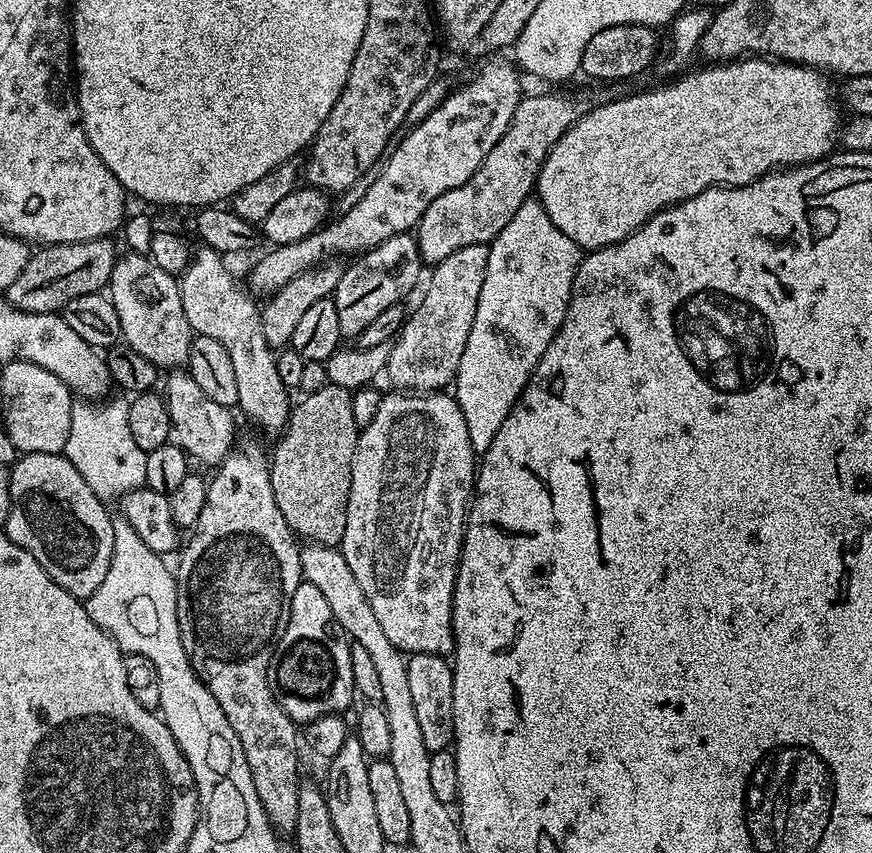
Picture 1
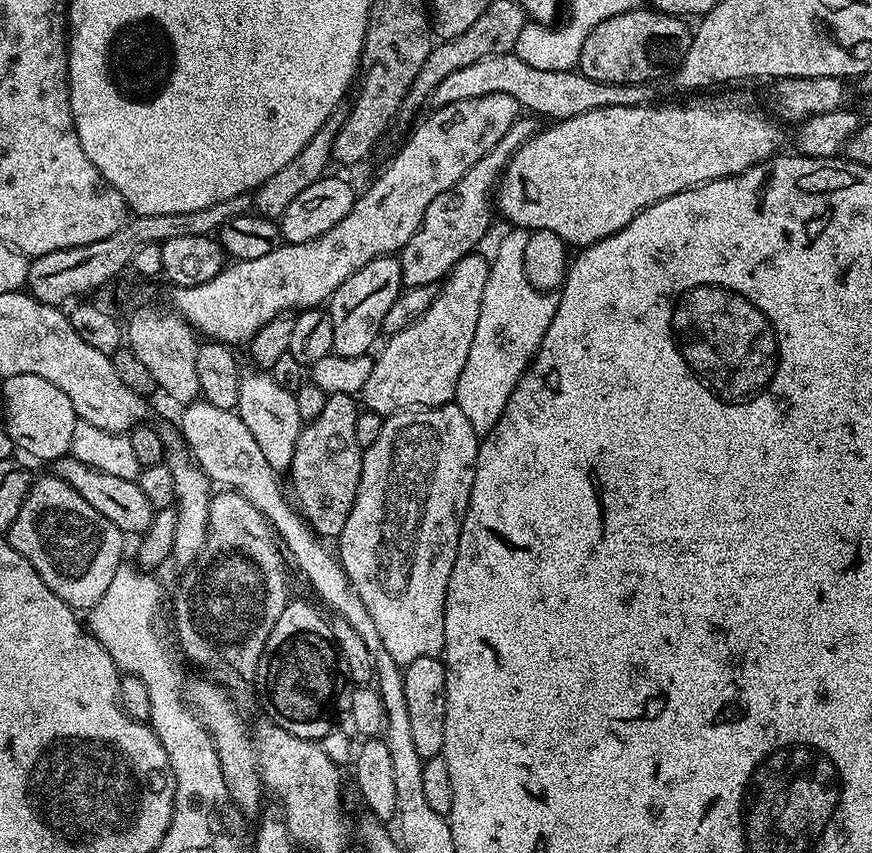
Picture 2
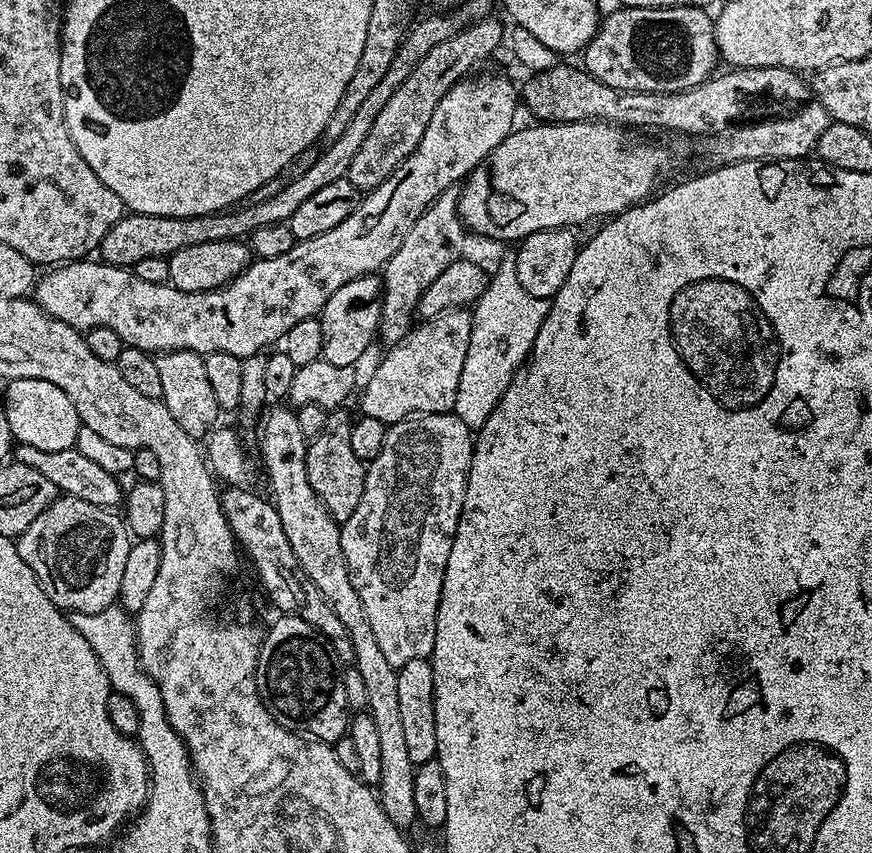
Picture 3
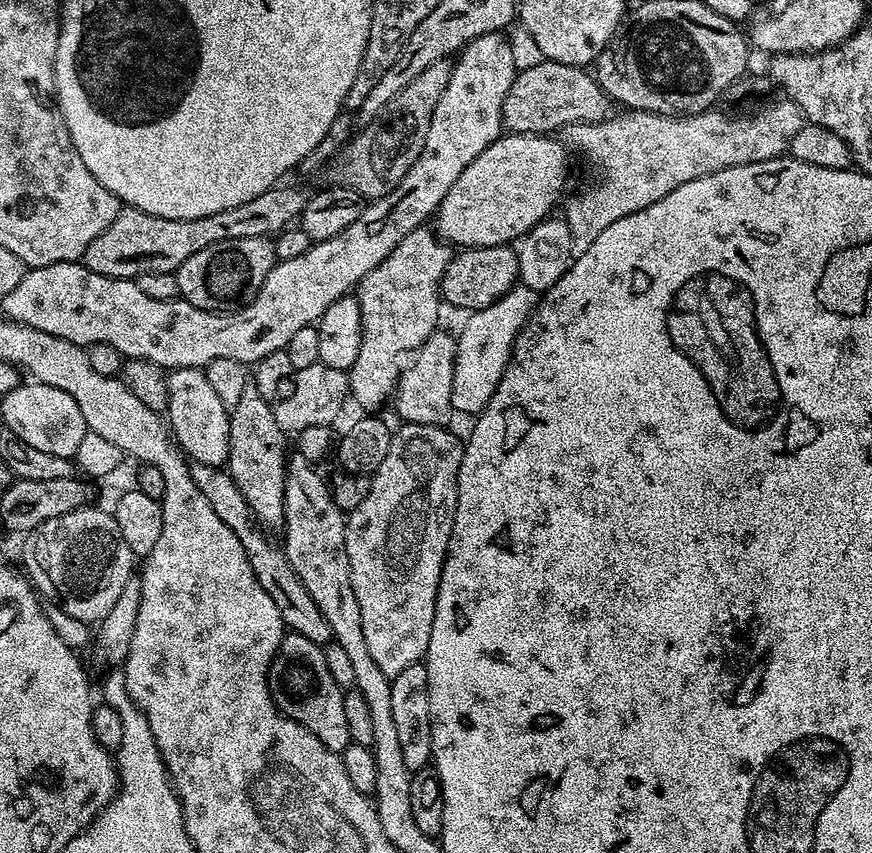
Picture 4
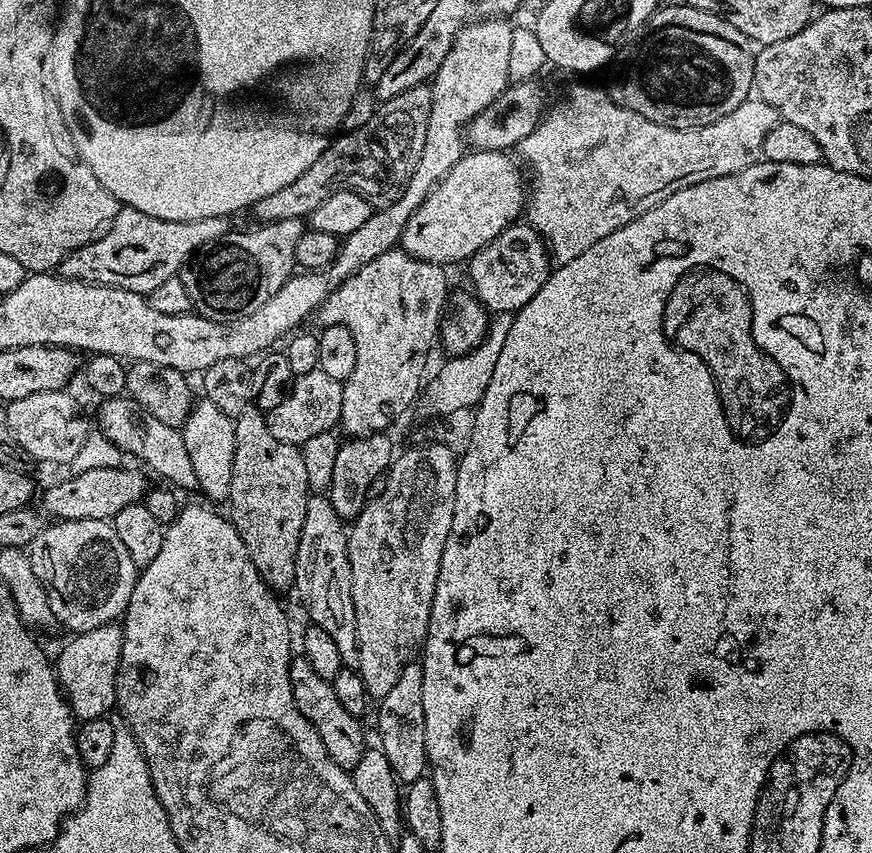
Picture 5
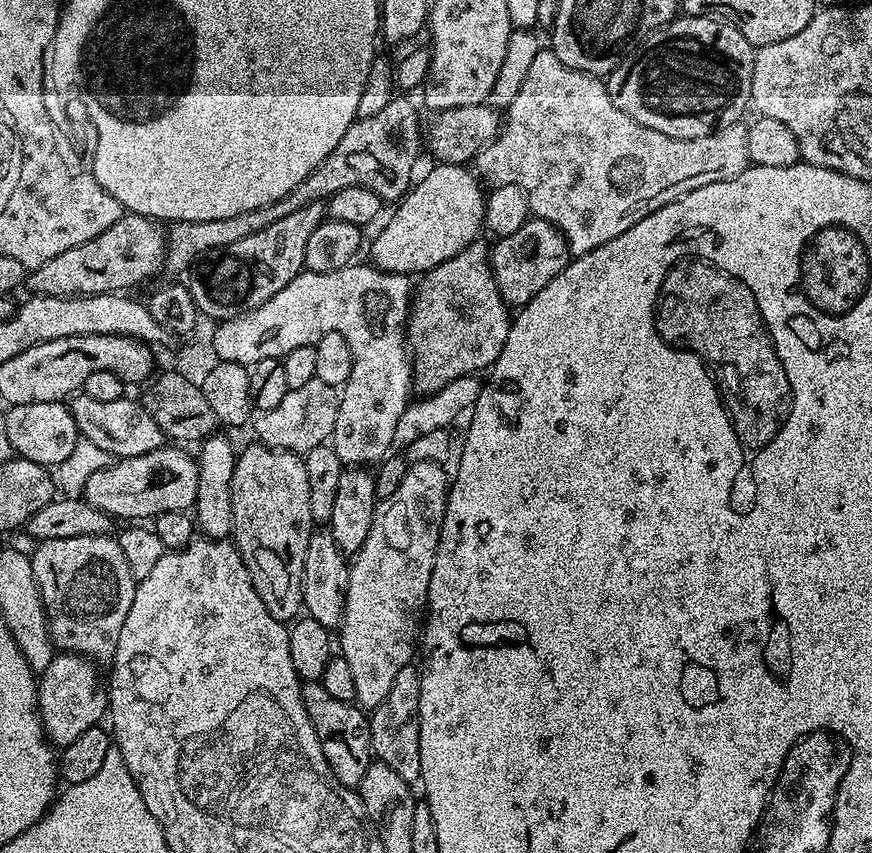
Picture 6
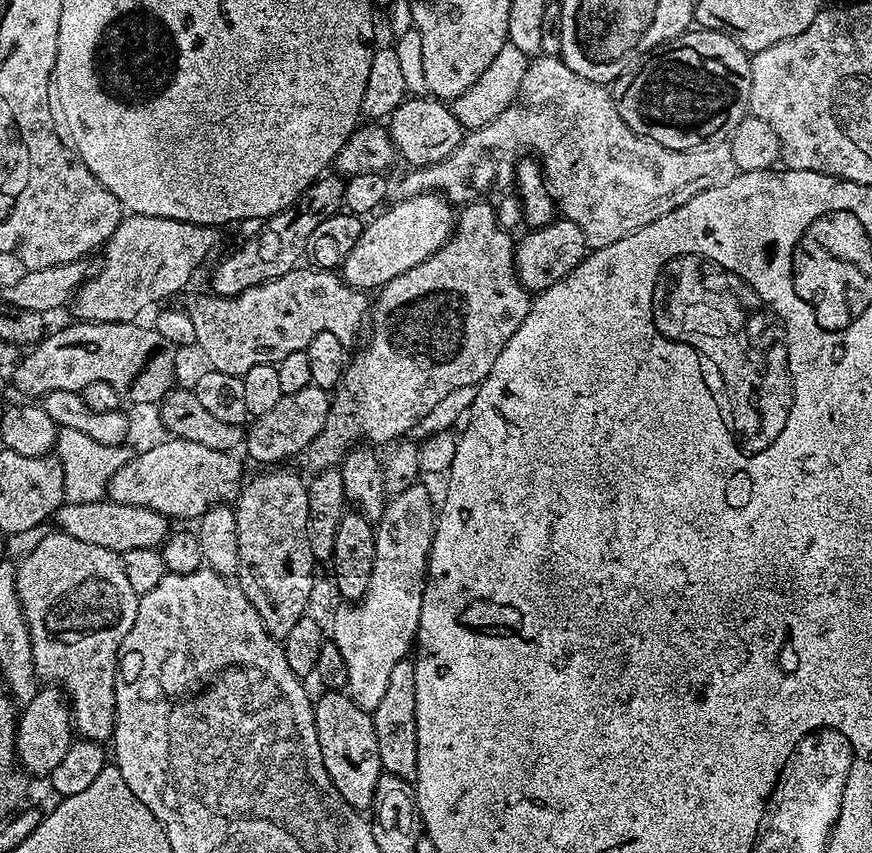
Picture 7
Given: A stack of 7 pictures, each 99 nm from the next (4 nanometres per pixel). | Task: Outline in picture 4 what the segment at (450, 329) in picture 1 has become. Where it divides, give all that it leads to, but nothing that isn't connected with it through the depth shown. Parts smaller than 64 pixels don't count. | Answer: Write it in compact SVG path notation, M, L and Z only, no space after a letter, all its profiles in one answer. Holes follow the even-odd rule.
M443 330L433 332L427 342L417 349L412 363L401 371L399 382L393 395L393 405L402 410L406 418L413 418L415 423L427 423L444 426L453 413L452 392L453 372L456 361L456 339Z

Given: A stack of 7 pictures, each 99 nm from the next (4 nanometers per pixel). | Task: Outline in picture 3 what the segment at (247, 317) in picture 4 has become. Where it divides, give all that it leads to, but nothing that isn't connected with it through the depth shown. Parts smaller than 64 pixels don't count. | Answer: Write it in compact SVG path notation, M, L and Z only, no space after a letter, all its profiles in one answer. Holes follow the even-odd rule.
M475 76L459 80L446 94L446 98L438 102L430 118L430 126L426 126L426 134L422 134L422 142L418 142L406 162L402 162L402 166L398 166L398 170L394 170L394 174L390 174L382 186L372 189L361 199L360 207L354 210L354 214L350 214L350 218L338 222L334 230L318 234L318 238L299 241L278 258L253 259L246 271L237 280L231 280L225 288L215 288L209 292L183 292L169 283L142 282L142 278L135 276L131 267L85 258L45 271L48 273L45 276L43 273L34 285L36 304L45 315L60 319L81 334L92 328L114 330L124 345L149 354L199 352L206 357L211 352L225 352L243 358L263 353L267 344L275 340L276 343L283 341L290 326L311 316L319 317L334 290L346 286L346 282L354 282L354 278L379 273L388 260L394 258L406 234L410 234L414 222L422 218L425 210L441 194L455 189L456 183L457 187L490 155L498 142L514 131L517 123L516 104L518 108L517 85L515 88L504 76Z

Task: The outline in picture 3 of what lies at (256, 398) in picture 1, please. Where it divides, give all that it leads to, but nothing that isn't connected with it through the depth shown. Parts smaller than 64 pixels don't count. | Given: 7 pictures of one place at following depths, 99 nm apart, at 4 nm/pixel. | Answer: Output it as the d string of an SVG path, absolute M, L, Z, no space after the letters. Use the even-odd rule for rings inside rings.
M272 407L263 413L258 424L260 450L264 454L264 470L268 474L268 484L272 487L270 499L278 510L278 518L282 518L282 530L286 530L286 539L290 541L290 547L294 550L294 558L298 558L298 566L306 570L306 578L310 578L310 582L318 586L322 598L330 602L330 610L338 614L342 626L346 626L346 634L350 634L350 642L354 642L354 666L358 674L362 674L362 683L366 686L367 711L371 712L374 718L382 754L382 778L378 785L378 799L386 818L390 818L393 826L408 830L411 824L417 823L414 810L416 768L410 762L402 717L398 711L397 668L386 662L377 640L374 639L374 630L370 630L370 618L366 618L362 598L358 598L358 590L346 566L346 554L342 550L340 537L341 525L337 524L336 519L326 510L318 494L314 494L310 478L306 478L309 439L303 436L296 412L291 407Z

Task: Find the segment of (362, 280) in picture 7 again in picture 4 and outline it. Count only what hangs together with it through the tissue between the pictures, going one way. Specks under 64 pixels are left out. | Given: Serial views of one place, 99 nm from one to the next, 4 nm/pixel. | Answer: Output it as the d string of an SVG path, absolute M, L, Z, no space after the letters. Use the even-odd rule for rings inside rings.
M508 132L486 146L486 150L462 170L458 182L450 186L450 194L442 198L436 210L434 228L440 239L460 250L511 245L551 217L552 207L559 205L565 195L570 155L569 149L556 139L552 134Z

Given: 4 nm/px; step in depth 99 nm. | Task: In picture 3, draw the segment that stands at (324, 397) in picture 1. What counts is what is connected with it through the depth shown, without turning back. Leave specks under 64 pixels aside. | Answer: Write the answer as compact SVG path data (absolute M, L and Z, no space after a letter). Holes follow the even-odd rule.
M332 410L327 413L321 433L309 439L306 454L306 478L310 478L314 494L318 494L326 510L341 526L348 521L350 514L354 514L354 510L358 510L358 502L362 502L366 471L365 461L354 454L354 445L350 443L354 416L344 411L348 410Z

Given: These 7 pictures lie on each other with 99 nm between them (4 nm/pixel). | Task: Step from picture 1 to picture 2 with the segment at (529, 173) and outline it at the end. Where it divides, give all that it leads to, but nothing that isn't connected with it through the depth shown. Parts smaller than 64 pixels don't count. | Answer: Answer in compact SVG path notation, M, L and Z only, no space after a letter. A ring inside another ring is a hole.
M521 115L506 130L506 134L450 190L442 190L430 206L426 206L426 214L422 218L420 228L406 246L400 249L398 259L402 266L402 278L404 288L414 286L426 286L427 284L439 285L448 275L452 267L463 258L474 252L476 243L488 232L492 224L492 212L494 216L494 193L497 191L500 177L504 175L504 168L512 160L512 156L538 131L538 124L531 115Z

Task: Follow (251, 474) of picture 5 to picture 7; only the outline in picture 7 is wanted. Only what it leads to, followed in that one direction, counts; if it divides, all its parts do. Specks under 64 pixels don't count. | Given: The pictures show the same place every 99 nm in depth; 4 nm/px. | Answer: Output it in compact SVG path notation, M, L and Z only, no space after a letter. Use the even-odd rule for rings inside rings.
M276 466L265 476L260 476L252 485L241 487L239 496L234 501L236 509L236 525L238 526L238 583L246 598L250 598L250 606L258 610L258 618L262 618L262 626L275 640L283 641L290 629L297 624L307 610L307 599L310 597L314 581L312 566L314 559L310 548L307 526L307 492L305 478L296 472L287 472L287 467Z

